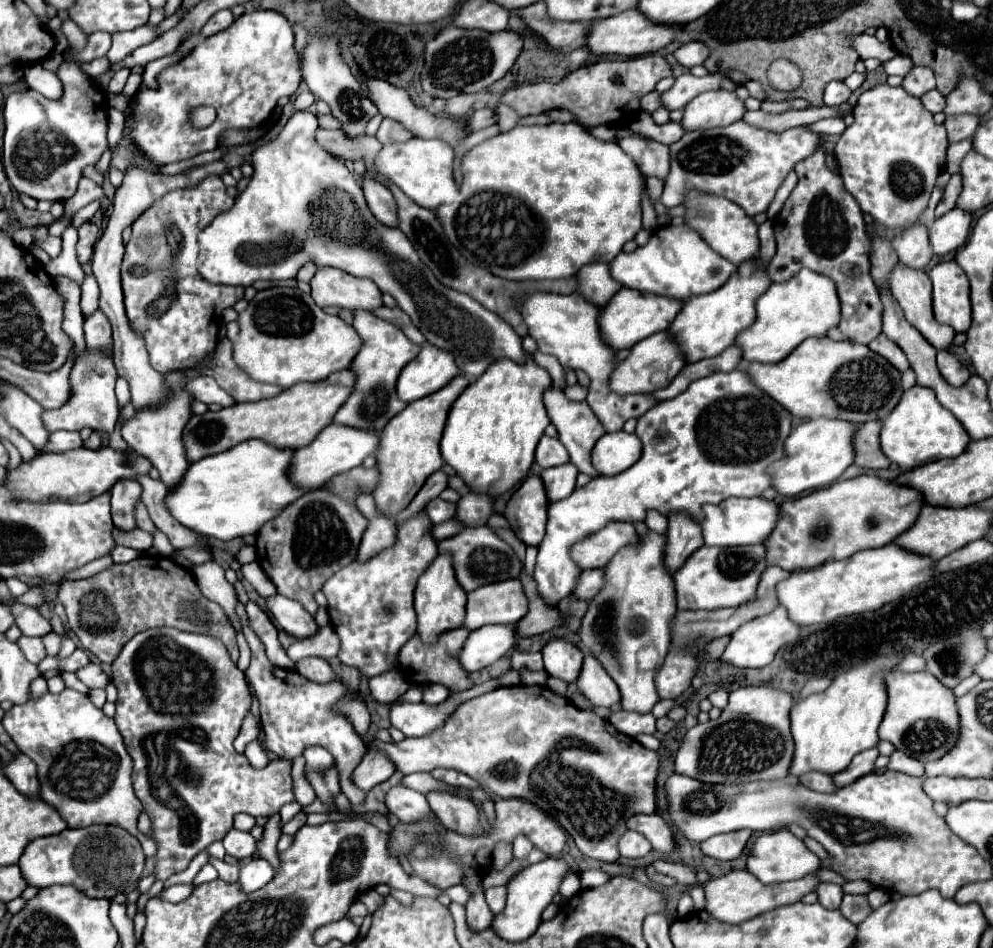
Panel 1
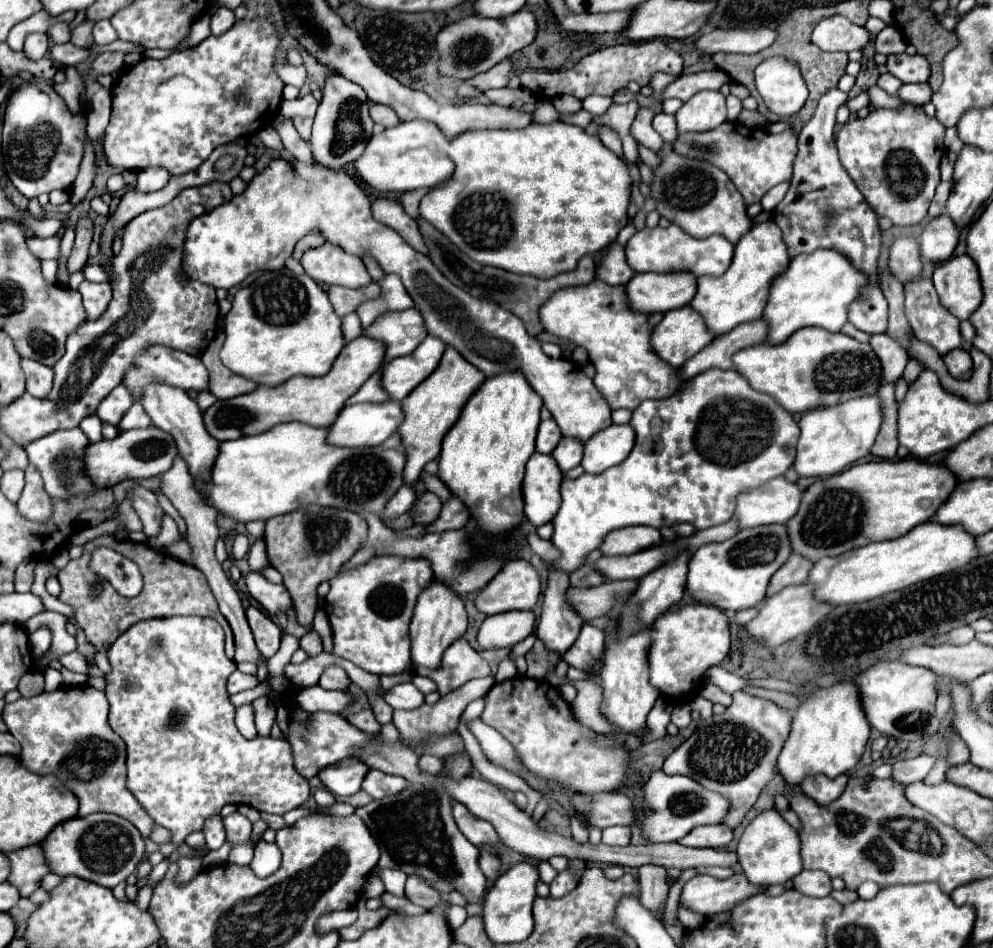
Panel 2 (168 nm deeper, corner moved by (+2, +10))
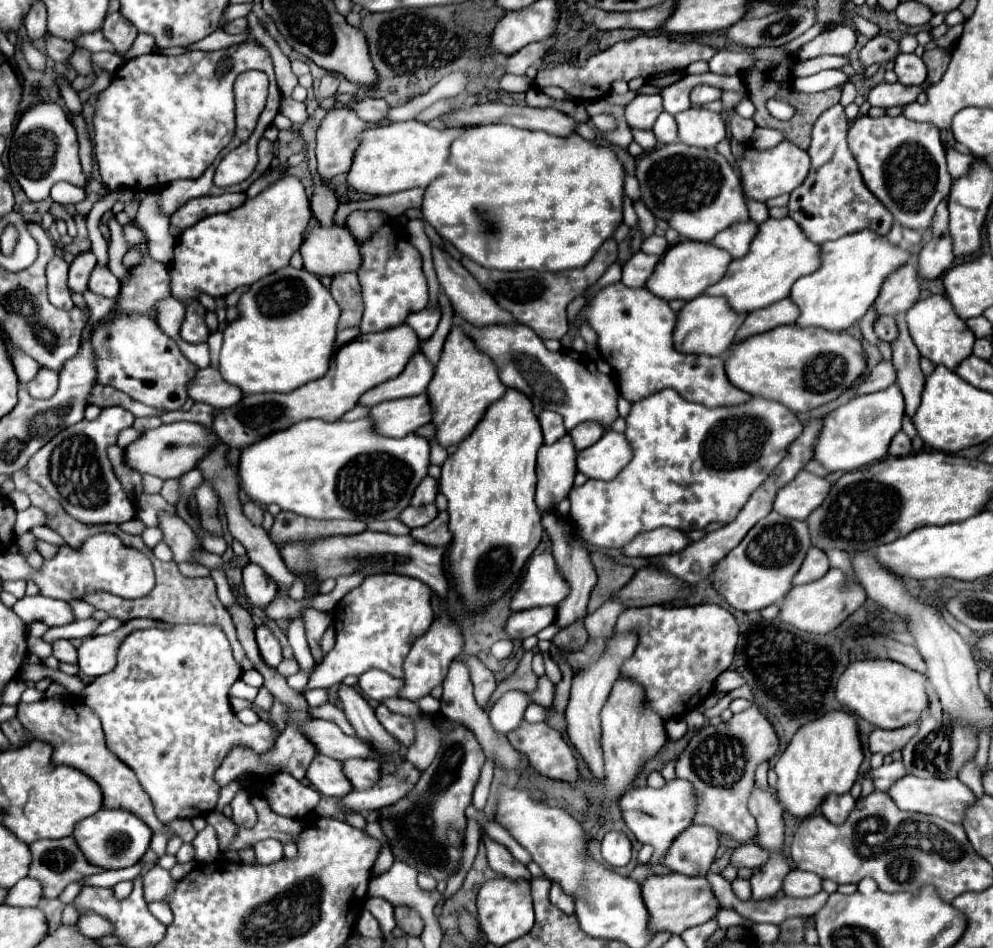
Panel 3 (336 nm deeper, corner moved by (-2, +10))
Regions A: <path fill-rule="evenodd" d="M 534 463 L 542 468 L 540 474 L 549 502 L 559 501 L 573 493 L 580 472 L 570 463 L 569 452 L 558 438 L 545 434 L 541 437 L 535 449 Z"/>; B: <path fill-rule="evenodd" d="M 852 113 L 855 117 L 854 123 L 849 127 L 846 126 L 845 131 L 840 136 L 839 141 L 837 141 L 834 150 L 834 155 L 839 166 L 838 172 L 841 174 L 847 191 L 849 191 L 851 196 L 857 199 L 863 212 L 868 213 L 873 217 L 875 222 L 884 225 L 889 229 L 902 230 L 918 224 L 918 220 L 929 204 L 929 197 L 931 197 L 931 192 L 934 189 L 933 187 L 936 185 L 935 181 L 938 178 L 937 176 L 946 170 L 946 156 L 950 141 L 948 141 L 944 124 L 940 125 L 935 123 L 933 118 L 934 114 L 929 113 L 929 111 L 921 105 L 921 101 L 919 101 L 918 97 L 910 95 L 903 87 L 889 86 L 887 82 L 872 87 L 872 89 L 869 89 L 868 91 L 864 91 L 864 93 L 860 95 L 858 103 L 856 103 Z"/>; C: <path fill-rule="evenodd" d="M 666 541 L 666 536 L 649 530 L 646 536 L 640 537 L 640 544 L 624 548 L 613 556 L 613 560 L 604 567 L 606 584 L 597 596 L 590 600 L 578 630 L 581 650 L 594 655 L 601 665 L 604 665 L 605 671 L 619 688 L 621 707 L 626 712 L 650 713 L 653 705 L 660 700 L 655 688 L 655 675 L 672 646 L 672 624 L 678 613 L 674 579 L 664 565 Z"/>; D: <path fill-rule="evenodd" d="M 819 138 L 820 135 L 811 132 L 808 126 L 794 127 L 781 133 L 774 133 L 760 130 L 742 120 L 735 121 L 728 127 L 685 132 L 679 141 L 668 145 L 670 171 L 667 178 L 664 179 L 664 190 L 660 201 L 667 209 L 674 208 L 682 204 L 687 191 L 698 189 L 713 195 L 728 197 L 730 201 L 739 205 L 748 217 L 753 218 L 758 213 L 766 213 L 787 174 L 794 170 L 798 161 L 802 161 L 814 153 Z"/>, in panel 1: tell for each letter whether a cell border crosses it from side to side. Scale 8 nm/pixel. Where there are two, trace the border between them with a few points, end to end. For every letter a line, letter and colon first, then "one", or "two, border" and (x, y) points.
A: two, border (569, 462), (566, 461), (563, 464), (542, 469)
B: one
C: one
D: one

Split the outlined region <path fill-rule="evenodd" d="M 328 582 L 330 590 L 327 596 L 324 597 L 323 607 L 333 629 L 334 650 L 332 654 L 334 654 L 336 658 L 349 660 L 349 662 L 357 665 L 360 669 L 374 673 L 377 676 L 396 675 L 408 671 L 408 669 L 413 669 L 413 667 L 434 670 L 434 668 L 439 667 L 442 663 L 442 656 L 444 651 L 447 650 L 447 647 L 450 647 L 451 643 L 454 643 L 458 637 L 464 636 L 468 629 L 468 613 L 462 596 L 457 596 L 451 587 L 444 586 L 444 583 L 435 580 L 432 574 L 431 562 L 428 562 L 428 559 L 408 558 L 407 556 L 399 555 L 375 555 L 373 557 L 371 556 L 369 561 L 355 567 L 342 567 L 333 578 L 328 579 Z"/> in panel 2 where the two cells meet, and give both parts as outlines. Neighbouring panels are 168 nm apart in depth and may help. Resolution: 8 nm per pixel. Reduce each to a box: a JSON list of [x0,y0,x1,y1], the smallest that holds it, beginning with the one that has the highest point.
[[324,555,433,675],[409,578,468,670]]

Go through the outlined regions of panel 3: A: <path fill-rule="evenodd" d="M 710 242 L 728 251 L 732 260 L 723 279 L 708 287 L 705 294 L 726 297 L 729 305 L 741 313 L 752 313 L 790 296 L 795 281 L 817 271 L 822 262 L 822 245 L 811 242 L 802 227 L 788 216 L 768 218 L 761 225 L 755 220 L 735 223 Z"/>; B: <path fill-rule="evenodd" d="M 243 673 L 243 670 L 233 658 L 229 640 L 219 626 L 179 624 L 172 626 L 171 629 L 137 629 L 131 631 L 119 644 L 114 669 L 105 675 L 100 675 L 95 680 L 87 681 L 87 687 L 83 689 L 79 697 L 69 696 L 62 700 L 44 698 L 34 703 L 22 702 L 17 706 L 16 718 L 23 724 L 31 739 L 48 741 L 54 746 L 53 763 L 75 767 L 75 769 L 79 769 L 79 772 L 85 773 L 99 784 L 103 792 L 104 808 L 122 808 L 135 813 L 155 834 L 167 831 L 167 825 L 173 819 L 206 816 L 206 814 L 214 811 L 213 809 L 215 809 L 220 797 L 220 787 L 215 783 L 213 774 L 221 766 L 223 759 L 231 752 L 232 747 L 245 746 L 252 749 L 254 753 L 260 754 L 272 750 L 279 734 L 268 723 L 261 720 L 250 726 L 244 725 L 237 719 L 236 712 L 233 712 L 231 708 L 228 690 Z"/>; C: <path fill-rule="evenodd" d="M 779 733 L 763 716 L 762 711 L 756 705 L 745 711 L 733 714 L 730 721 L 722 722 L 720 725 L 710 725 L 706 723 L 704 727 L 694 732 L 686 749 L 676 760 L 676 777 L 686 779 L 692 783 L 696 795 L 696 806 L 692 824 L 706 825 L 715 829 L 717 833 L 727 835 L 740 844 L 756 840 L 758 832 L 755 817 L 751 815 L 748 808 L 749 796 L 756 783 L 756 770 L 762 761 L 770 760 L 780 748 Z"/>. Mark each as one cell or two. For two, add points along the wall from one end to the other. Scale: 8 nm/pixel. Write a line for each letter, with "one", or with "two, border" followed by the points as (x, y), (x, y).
A: two, border (759, 225), (746, 252), (741, 257), (732, 260)
B: two, border (78, 698), (100, 720), (105, 745), (132, 770), (150, 798), (156, 816), (166, 825)
C: one

